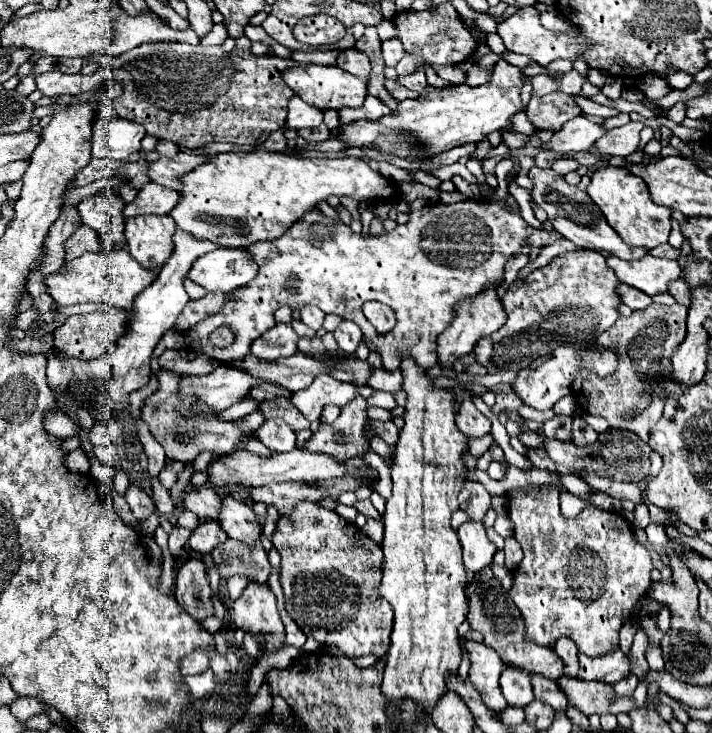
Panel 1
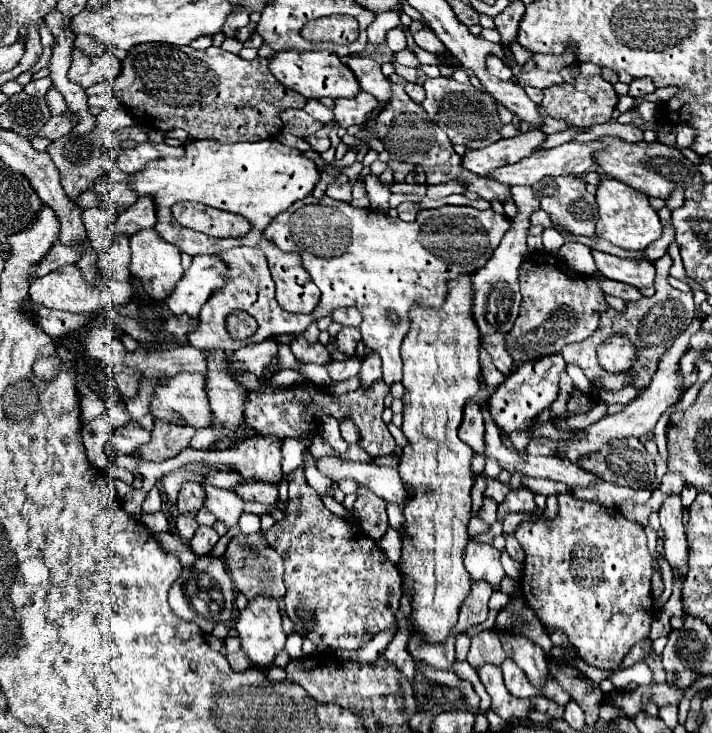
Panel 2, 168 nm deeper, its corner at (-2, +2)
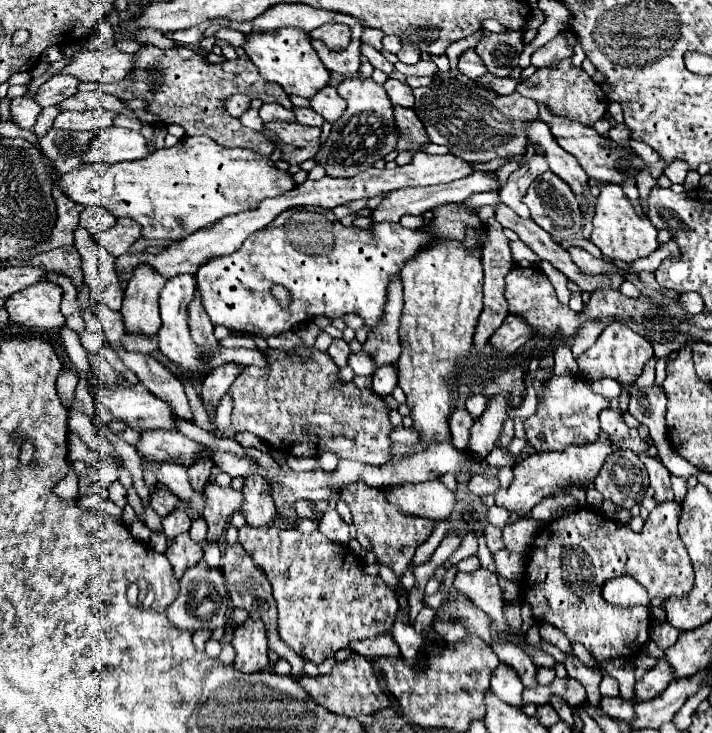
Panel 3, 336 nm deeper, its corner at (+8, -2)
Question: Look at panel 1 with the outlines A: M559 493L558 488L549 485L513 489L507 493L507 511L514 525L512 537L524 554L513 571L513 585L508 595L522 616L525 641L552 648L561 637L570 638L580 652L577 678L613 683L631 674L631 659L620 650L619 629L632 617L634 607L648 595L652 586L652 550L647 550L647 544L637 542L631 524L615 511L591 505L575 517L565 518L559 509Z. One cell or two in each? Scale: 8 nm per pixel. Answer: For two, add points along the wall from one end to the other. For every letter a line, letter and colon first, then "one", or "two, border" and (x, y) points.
A: two, border (619, 649), (614, 649), (599, 656), (580, 653)

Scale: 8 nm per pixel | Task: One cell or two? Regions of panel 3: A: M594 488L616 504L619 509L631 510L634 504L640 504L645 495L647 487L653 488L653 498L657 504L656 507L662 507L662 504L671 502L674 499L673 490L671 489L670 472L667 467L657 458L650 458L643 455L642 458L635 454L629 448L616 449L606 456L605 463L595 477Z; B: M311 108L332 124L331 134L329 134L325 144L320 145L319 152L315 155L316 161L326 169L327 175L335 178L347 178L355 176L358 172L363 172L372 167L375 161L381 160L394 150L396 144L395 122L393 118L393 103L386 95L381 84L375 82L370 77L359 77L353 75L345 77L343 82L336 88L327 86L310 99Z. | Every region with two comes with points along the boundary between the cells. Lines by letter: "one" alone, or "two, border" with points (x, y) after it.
A: two, border (641, 458), (647, 472), (650, 485)
B: two, border (336, 88), (336, 91), (345, 100), (346, 108), (332, 124)

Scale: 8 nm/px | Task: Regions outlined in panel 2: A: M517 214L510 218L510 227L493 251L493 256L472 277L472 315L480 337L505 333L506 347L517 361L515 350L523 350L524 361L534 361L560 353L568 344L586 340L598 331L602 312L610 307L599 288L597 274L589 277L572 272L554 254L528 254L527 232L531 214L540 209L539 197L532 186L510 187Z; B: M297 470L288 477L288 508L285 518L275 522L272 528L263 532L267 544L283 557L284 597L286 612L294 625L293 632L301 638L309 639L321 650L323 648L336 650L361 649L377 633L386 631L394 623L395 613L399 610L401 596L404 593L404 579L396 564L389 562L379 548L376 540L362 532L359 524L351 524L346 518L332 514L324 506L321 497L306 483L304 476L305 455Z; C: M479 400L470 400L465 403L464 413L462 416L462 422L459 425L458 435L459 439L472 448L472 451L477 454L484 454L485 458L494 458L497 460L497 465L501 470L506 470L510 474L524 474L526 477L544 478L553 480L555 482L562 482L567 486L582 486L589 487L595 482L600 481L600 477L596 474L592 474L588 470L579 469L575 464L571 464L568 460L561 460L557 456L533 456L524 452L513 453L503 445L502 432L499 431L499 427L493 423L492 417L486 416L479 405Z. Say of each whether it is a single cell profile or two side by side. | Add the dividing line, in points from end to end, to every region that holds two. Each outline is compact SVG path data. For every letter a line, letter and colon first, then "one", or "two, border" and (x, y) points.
A: two, border (529, 256), (518, 267), (517, 278), (521, 298), (517, 316), (507, 335)
B: one
C: two, border (485, 415), (483, 419), (485, 429), (483, 436), (484, 453)

